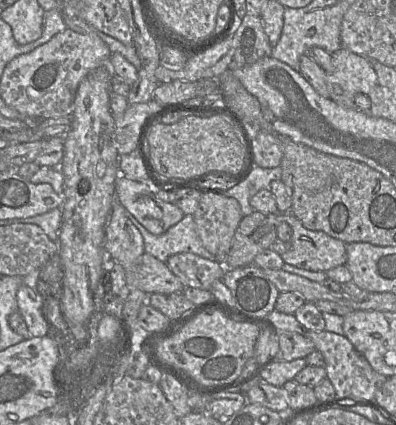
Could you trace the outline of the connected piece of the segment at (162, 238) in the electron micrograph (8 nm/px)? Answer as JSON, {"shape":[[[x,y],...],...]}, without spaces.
{"shape":[[[127,210],[126,217],[141,233],[145,252],[164,263],[167,262],[170,256],[178,253],[193,253],[209,260],[215,260],[215,256],[202,245],[196,233],[194,216],[192,214],[184,215],[181,221],[160,235],[150,233]]]}

